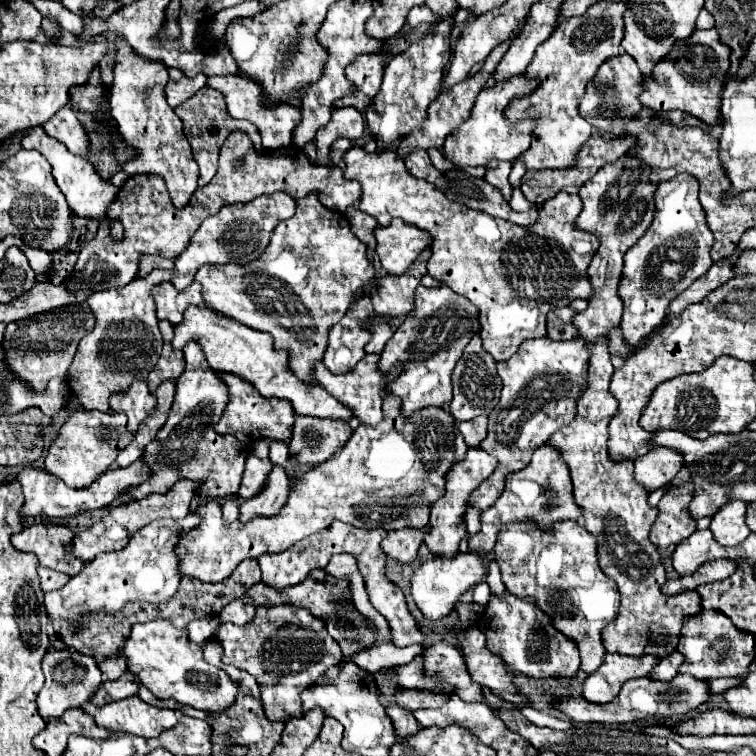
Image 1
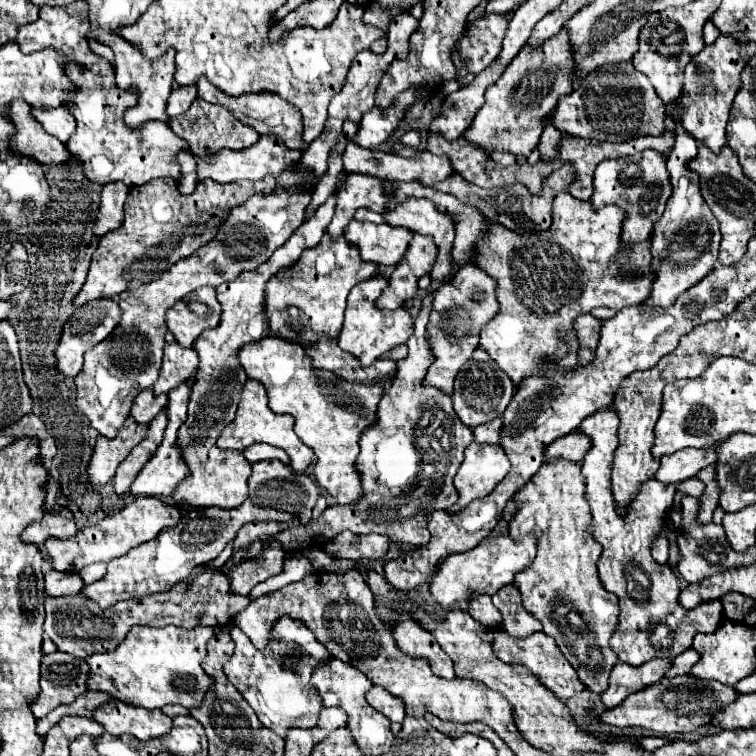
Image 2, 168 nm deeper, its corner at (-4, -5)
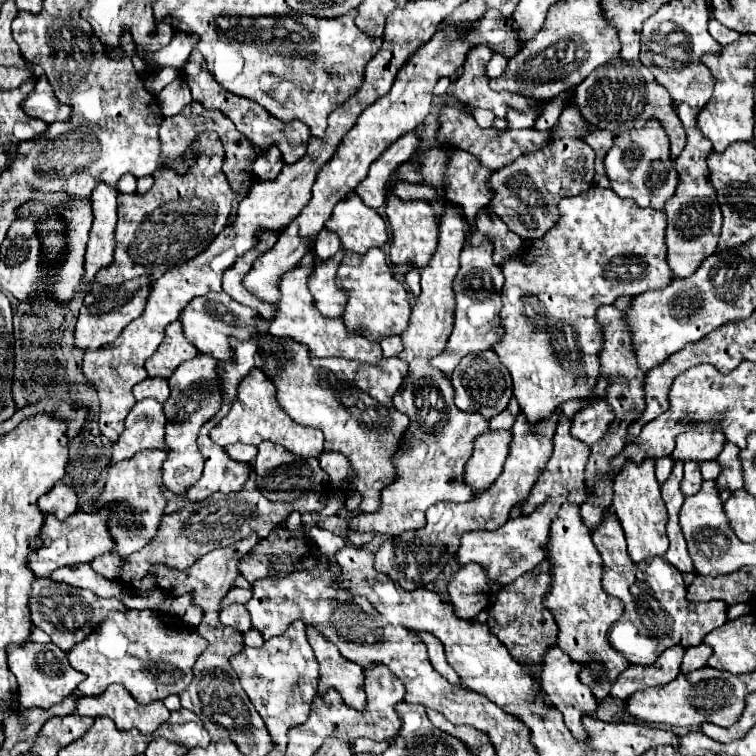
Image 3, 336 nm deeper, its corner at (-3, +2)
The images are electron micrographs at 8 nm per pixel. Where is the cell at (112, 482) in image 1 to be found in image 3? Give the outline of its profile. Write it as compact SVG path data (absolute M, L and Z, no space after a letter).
M196 356L194 360L188 360L180 364L170 382L170 398L164 402L164 414L168 418L166 422L166 446L168 446L168 458L162 464L162 482L164 486L174 494L186 494L186 490L198 482L202 474L202 454L196 446L198 432L204 422L208 422L220 408L220 390L216 382L216 364L218 360L212 356Z

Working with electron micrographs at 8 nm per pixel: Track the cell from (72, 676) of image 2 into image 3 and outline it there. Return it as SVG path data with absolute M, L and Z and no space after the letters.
M28 642L24 646L10 646L8 648L8 664L12 674L18 680L18 704L24 708L44 708L48 710L52 704L62 702L68 694L76 690L76 686L84 680L76 668L68 662L68 652L60 650L56 644L34 644Z

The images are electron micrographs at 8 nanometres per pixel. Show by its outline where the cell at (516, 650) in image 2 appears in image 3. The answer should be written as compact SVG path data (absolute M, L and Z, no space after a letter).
M552 646L552 650L548 650L548 654L544 654L544 662L540 662L540 674L536 674L536 680L538 680L540 688L544 690L544 694L550 698L550 702L554 704L554 708L558 708L562 712L564 722L570 728L570 732L576 738L586 740L586 730L582 728L580 718L584 714L592 714L596 710L596 700L594 700L592 692L588 690L588 686L584 686L578 680L578 670L580 670L580 664L570 660L558 646Z

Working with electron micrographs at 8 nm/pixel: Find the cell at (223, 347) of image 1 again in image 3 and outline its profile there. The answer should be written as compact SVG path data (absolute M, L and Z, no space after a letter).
M280 338L278 342L286 346L286 366L282 366L282 362L274 354L260 352L264 364L262 372L276 386L276 402L290 418L294 418L294 422L324 432L324 452L344 454L352 462L352 476L346 480L348 494L360 494L362 512L376 512L380 506L380 490L394 478L394 466L390 458L398 450L398 442L404 430L408 428L408 416L400 414L392 406L392 396L408 374L408 364L398 358L382 358L378 366L368 366L344 358L310 358L308 348L304 344L292 338Z

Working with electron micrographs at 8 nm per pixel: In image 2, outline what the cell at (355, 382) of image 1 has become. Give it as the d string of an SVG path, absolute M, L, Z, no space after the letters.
M325 335L319 337L319 341L315 341L307 349L307 355L311 357L311 365L315 369L333 371L335 375L345 377L347 381L355 379L355 381L369 383L369 381L375 381L379 375L395 375L395 361L383 359L383 361L375 361L369 367L363 367L357 361L357 357L339 349L337 339L331 339Z

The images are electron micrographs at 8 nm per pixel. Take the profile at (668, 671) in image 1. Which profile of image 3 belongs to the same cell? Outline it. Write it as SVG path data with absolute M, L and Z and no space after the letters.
M706 644L686 648L686 652L684 652L684 660L682 660L682 666L680 666L680 672L692 672L692 670L704 668L704 666L706 666L706 660L708 660L710 654L712 654L712 648L706 646Z

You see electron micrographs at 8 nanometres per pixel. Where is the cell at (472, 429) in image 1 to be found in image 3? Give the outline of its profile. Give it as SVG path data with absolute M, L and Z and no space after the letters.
M512 398L510 404L506 406L506 410L502 410L500 414L496 414L494 418L488 420L488 428L490 430L500 430L500 428L506 428L508 430L508 428L512 428L518 412L520 412L520 406L518 406L516 398Z

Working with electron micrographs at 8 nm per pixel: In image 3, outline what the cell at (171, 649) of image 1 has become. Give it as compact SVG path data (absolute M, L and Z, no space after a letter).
M152 610L110 612L106 620L68 652L72 666L88 678L76 688L80 696L102 694L110 684L122 684L140 704L180 694L192 682L192 666L208 642L186 622Z

